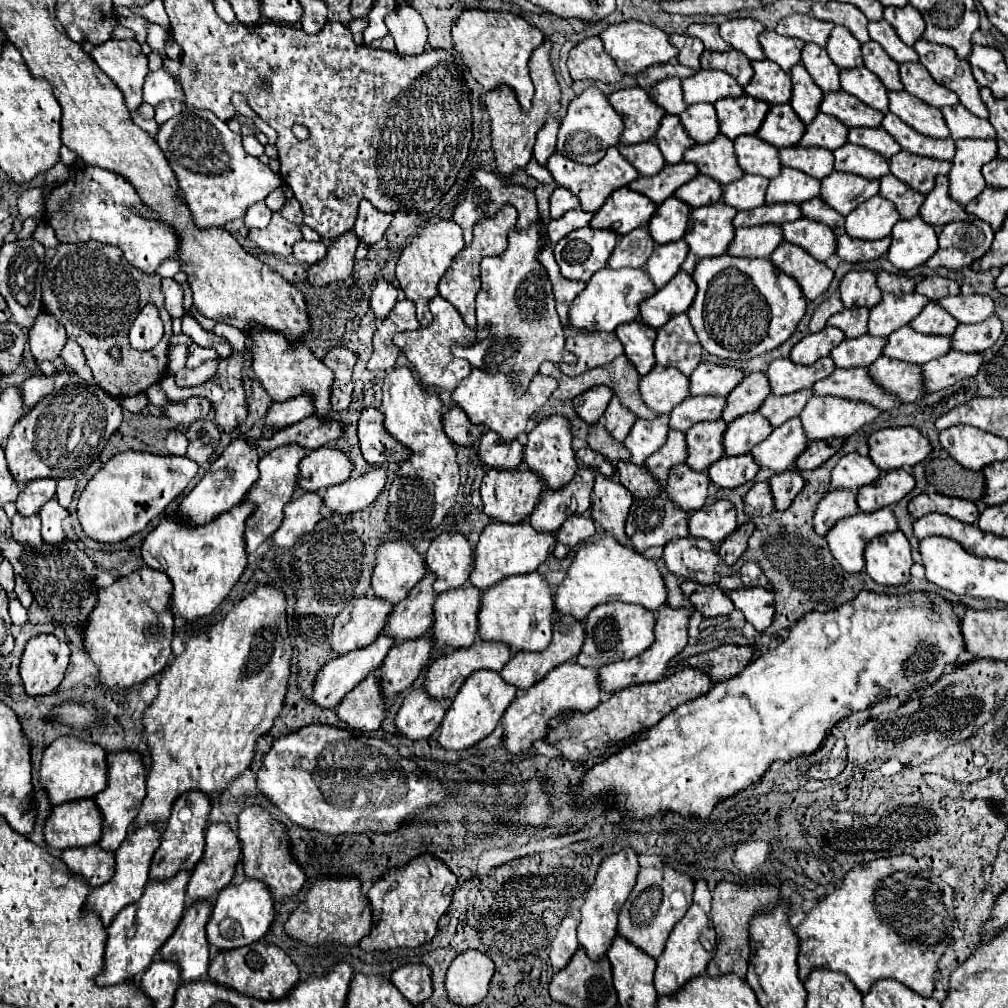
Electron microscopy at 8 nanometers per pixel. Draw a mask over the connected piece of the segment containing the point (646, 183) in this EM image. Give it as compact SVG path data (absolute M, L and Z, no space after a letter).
M677 163L677 165L665 165L661 173L653 177L639 177L633 183L629 183L629 189L649 197L653 203L661 205L667 197L671 197L681 185L691 181L697 175L695 163Z

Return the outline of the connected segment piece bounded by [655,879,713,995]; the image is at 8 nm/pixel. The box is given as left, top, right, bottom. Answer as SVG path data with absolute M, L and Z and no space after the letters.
M703 879L695 881L693 891L693 903L687 909L685 917L673 927L663 955L657 957L657 971L655 971L655 989L659 995L673 995L673 991L679 991L693 975L703 975L707 971L707 963L713 957L713 953L705 951L701 943L697 941L699 933L705 933L709 937L709 911L711 911L711 891Z

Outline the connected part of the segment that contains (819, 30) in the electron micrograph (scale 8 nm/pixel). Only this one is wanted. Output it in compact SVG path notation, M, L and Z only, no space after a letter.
M797 13L797 15L789 15L789 17L781 19L777 23L775 31L779 35L785 35L785 37L797 37L797 39L803 39L807 43L817 43L817 45L825 47L833 27L835 25L829 21L817 21L811 15Z

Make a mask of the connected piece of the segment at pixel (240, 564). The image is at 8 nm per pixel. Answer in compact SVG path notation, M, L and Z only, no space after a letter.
M241 501L233 509L217 515L203 525L187 525L179 515L167 515L155 531L143 541L145 565L163 571L173 583L171 611L179 613L185 621L195 621L209 615L231 591L247 565L245 553L245 521L255 511L255 503Z

